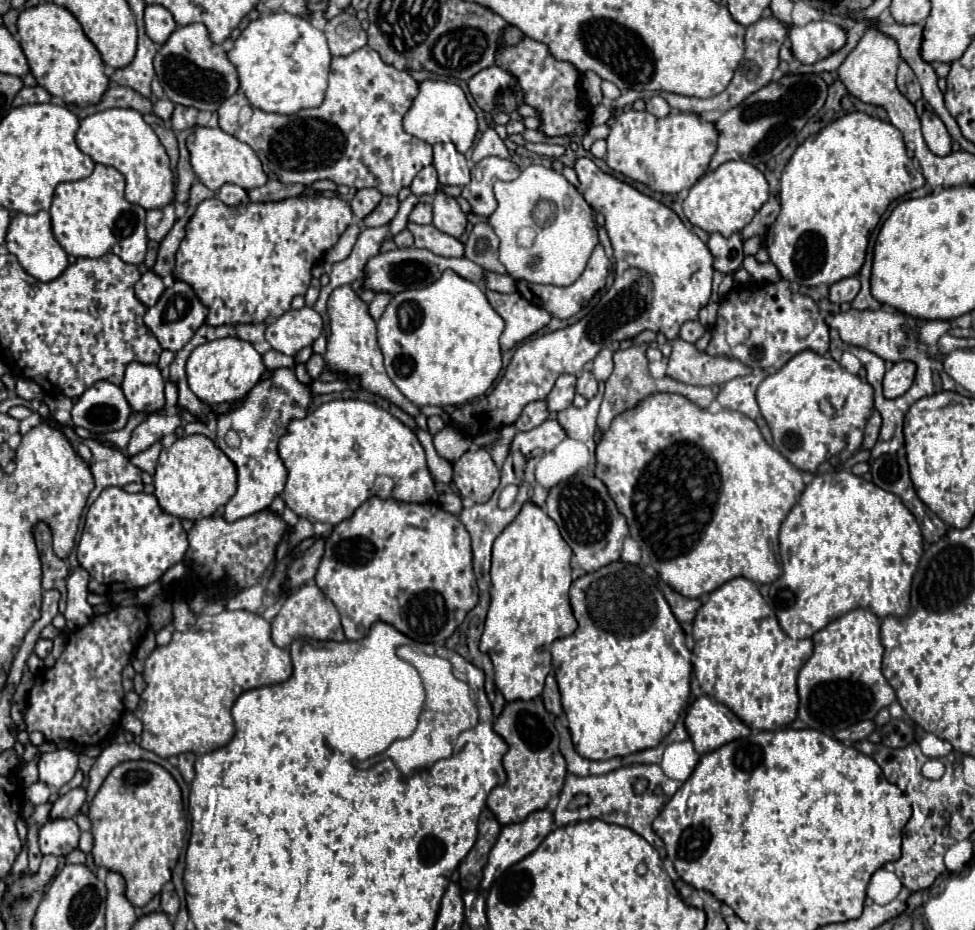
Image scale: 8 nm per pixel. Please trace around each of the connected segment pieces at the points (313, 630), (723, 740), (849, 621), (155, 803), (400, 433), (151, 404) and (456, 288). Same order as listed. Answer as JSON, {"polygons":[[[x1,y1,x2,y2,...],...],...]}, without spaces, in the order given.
{"polygons":[[[308,582,300,586,296,592,286,596,278,616,272,620,272,640,280,648,288,648,298,638,314,638,314,640,344,640,344,630,340,626,340,614,330,598,314,584]],[[700,696,684,720,686,732,698,754,708,754,736,738,750,734,748,726,724,704,710,696]],[[856,608,832,620,812,636,814,652,798,674,798,720,826,734,834,734,862,720,872,720,896,700,892,686,882,674,880,618,870,610]],[[128,760,110,770,110,774,102,782,100,790,96,792,90,804,88,816,92,820,92,836,94,836,92,856,96,866,104,866,106,870,116,870,118,874,122,874,126,880,128,900,134,906,146,906,172,878,172,868,176,866,178,856,182,852,186,818,184,818,180,786,172,778,172,774,158,764,148,760]],[[332,400,316,410,312,410,302,420,292,420,288,424,288,432,280,438,278,452,284,460,284,466,288,468,288,480,286,488,280,494,280,498,286,502,286,506,298,514,300,518,306,518,310,522,326,522,326,524,340,524,342,520,348,520,356,508,368,498,368,490,372,488,374,480,378,476,390,476,396,486,392,492,394,500,400,502,436,502,438,492,434,486,434,480,426,466,424,448,420,446,416,434,406,428,398,418,394,418,390,412,376,404,368,404,362,400]],[[130,362,122,390,132,410,152,414,164,406,164,378,156,364]],[[446,270,436,282,424,288,404,290,392,296,384,314,378,320,378,346,384,354,388,378,398,390,416,406,460,406,484,392,494,384,502,370,502,354,498,338,504,330,504,320,494,312,486,300,484,290,460,278,456,272]]]}

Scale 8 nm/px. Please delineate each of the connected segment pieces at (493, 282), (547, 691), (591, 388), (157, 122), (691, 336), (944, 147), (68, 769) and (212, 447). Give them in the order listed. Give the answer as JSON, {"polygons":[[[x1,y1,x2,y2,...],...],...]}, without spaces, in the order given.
{"polygons":[[[486,272,486,288,496,292,516,292,516,280,510,278,508,274,500,276,500,274]],[[548,674,548,678,546,678,544,692,542,692,542,700,544,700,544,706,546,706,548,712,552,712,554,716,560,716,560,714,562,714,560,692,558,692,558,686,556,686,556,678,554,678,554,674]],[[584,370,584,372,578,376,576,392,578,392,578,394,582,394,586,400,590,400,590,398,594,398,594,396,596,396,596,392,598,392,598,382,596,382,596,378,594,378,594,374,592,374,592,372]],[[146,114,144,120,146,120,146,122,154,128,154,132,158,134,162,146,166,148,166,152,168,152,168,156,170,156,170,166,172,166,172,170,176,170,176,164,178,164,178,142,176,142,176,136,174,136,172,128,168,128,168,126,164,124,164,120,158,118,156,114]],[[688,320,680,328,680,338,690,342,690,344,694,344,702,334,704,334,704,326,700,322,696,322,696,320]],[[924,112,920,116,920,122,922,122,922,134,924,134,928,148,938,156,950,154,952,152,952,138,950,138,944,122,938,118,938,114]],[[58,748,54,752,42,752,38,758,40,780,50,788,60,788,72,780,78,768,78,750]],[[182,436,168,450,162,448,154,474,154,488,164,512,188,520,206,518,236,494,236,466,208,436]]]}

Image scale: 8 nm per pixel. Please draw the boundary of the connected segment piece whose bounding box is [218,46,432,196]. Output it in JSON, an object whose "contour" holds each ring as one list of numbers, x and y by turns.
{"contour":[[364,46,350,56,332,58,330,84,322,106,304,108,292,116,268,114,252,108,252,114,248,118,248,100,242,92,236,92,218,108,218,120,220,128,240,142,246,142,262,160,264,170,268,174,274,174,274,178,282,184,310,186,316,180,332,180,334,184,344,184,358,190,378,188,384,196,398,196,398,192,402,188,408,188,424,166,432,164,432,146,416,136,406,134,402,128,402,118,408,106,412,106,416,90,418,82,406,70,396,70,394,66,384,64,376,50]]}

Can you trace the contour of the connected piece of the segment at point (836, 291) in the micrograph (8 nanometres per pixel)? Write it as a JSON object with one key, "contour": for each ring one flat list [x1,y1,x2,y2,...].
{"contour":[[850,276,850,278,842,278,838,282,834,282,830,286,830,300,834,304,842,304,842,302,852,302,854,296,858,294,860,290,860,282,856,276]]}

